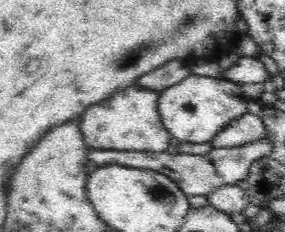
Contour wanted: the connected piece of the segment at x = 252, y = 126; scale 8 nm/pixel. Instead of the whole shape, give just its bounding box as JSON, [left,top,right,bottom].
[211,112,265,148]

